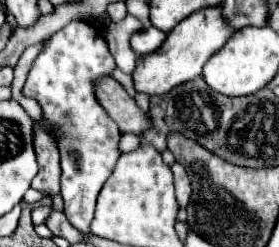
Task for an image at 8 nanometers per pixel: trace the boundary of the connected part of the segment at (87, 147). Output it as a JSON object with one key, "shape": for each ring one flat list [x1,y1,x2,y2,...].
{"shape":[[69,23,61,31,57,31,45,49,35,59,23,93,37,99,45,119,59,129,55,131,59,151,61,151,61,195,65,199,65,215,79,229,89,231,95,199,111,175,119,151,117,143,121,131,109,119,109,115,99,107,93,81,101,75,111,75,115,69,115,61,107,49,107,43,99,31,99,27,91,23]]}

